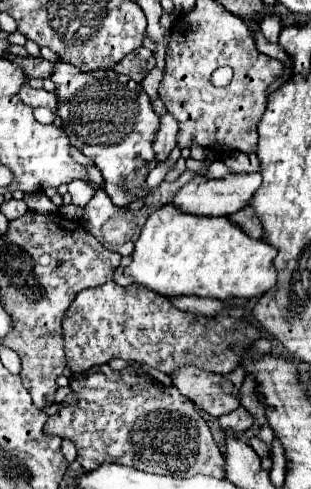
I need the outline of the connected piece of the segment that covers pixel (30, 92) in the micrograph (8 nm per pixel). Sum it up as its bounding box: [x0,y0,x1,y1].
[18,84,58,112]

